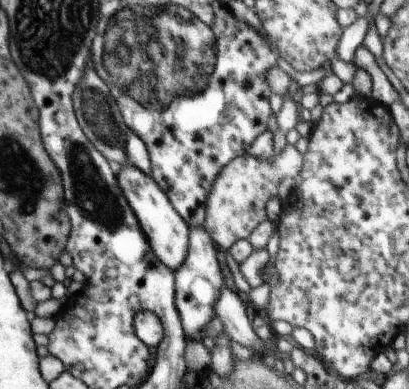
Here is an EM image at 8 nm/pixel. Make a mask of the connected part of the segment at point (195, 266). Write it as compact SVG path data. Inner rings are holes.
M189 226L189 252L185 262L175 270L175 304L187 340L202 341L203 328L215 317L215 304L219 300L224 278L217 261L218 249L203 226Z

